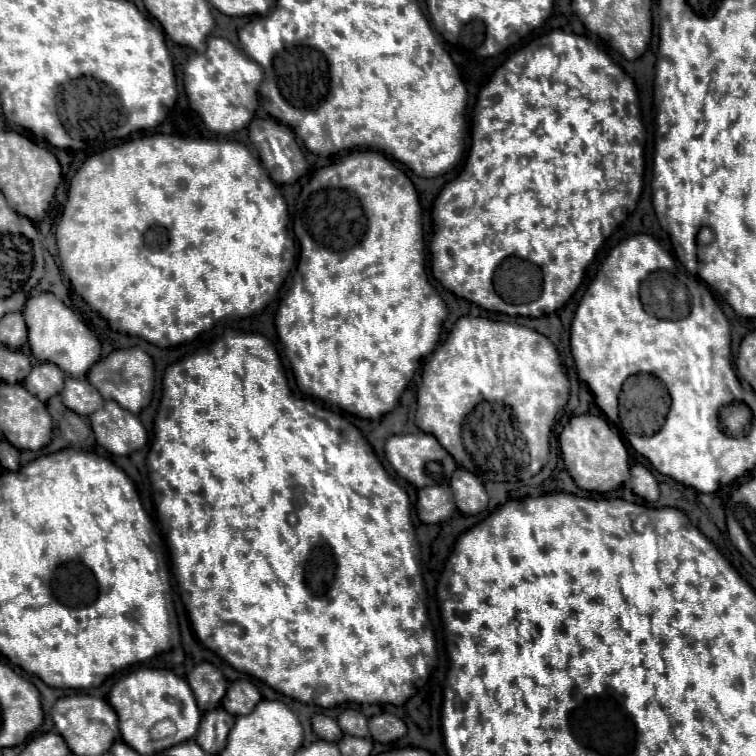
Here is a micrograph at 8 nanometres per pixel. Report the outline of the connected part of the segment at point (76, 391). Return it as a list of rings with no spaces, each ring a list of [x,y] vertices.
[[[65,378],[63,404],[77,414],[93,414],[103,408],[103,396],[85,378]]]

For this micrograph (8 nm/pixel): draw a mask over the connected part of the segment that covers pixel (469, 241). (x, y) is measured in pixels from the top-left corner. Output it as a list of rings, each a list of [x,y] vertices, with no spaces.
[[[553,30],[541,38],[535,38],[525,48],[511,54],[485,84],[477,98],[473,128],[471,128],[471,150],[461,174],[443,186],[434,202],[432,219],[434,233],[430,242],[431,270],[433,276],[449,292],[479,304],[491,312],[503,312],[509,316],[535,316],[541,318],[559,310],[583,280],[587,264],[595,258],[601,244],[611,236],[611,232],[627,220],[635,210],[637,200],[643,192],[643,124],[639,114],[639,98],[633,78],[623,72],[603,50],[599,50],[587,36],[567,34],[563,30]]]

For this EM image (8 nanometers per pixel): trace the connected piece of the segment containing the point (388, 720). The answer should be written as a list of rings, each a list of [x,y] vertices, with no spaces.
[[[383,712],[379,716],[369,718],[369,730],[371,730],[373,740],[387,744],[387,742],[399,740],[401,736],[405,736],[407,726],[405,726],[405,722],[401,718],[393,716],[389,712]]]

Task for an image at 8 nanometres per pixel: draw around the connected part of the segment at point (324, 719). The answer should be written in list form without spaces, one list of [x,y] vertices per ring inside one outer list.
[[[315,714],[311,718],[311,724],[313,724],[313,732],[321,738],[321,740],[327,740],[327,742],[337,742],[343,732],[341,728],[337,726],[337,722],[325,714]]]

